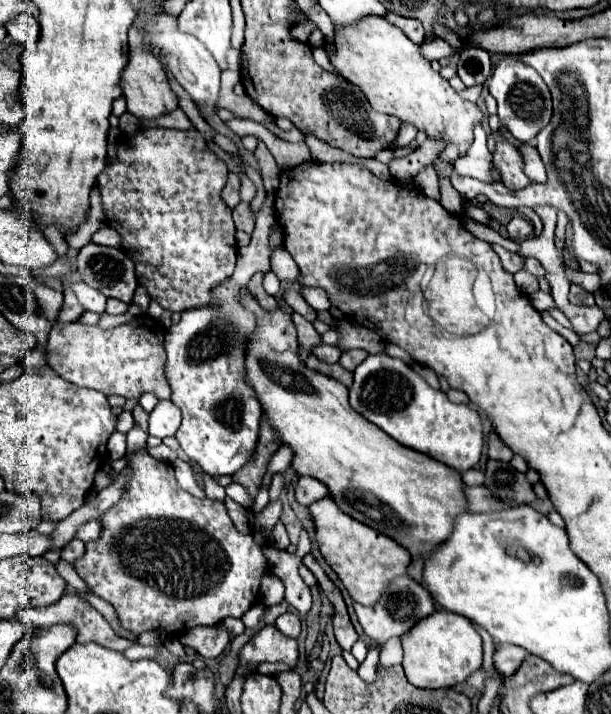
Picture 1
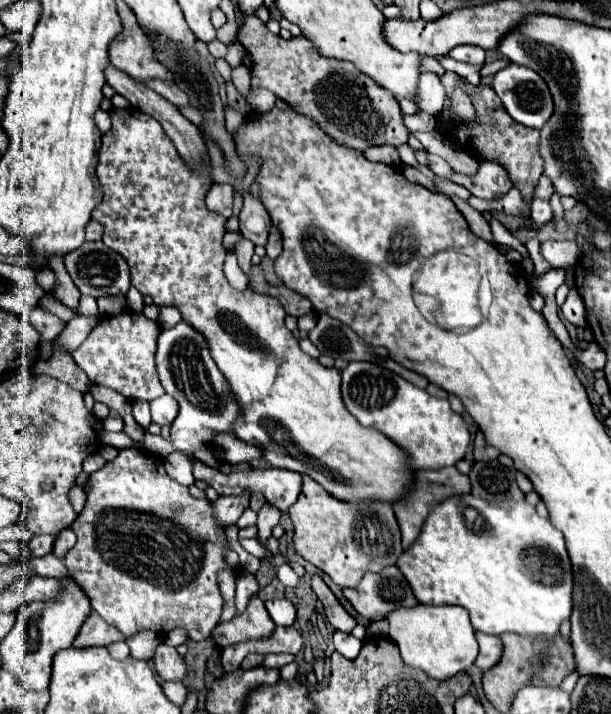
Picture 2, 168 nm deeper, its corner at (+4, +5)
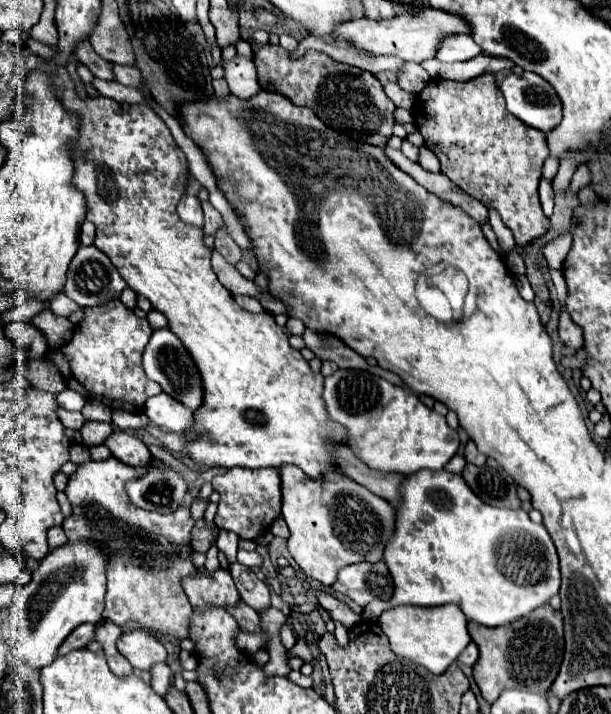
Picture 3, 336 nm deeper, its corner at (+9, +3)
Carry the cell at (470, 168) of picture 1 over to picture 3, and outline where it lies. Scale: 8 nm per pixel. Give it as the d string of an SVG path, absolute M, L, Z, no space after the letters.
M478 55L468 59L466 63L442 63L436 59L428 59L420 63L430 77L440 77L440 79L452 79L452 81L468 81L474 79L482 73L498 73L502 69L512 69L514 63L510 59L498 59L490 55Z

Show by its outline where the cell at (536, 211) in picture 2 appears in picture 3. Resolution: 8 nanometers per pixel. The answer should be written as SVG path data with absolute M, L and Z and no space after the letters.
M544 179L540 181L540 203L544 213L548 213L548 217L552 215L552 207L554 207L554 191L552 191L552 181Z

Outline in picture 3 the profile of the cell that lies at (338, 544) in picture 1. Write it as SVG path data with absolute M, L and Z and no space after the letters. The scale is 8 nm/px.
M282 465L278 471L282 481L282 517L290 527L288 551L306 577L332 585L342 567L382 559L394 531L394 509L388 501L338 471L324 473L320 481L304 477L302 469L294 465Z

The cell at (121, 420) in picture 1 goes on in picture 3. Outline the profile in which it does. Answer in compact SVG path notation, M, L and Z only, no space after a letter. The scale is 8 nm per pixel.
M86 421L86 423L82 425L80 433L82 433L84 445L92 447L92 445L104 443L104 439L112 433L112 425L110 425L110 423L94 423L94 421Z

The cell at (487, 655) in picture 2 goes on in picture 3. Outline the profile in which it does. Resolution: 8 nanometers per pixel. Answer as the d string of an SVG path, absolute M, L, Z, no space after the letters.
M470 643L470 645L460 653L460 657L458 657L458 661L464 663L464 665L474 665L476 659L478 659L478 647L476 647L476 643Z

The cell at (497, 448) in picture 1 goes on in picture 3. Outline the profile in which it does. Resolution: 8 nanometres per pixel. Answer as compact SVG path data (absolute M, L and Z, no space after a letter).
M472 441L466 443L466 449L464 449L464 457L468 463L474 463L474 465L484 465L486 463L486 455L482 455L476 445Z

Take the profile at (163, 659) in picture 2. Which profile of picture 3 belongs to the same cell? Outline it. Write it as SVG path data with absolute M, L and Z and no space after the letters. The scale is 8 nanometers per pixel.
M142 629L124 633L118 639L116 647L136 669L150 669L154 663L166 661L164 645L158 639L154 639L148 631Z

